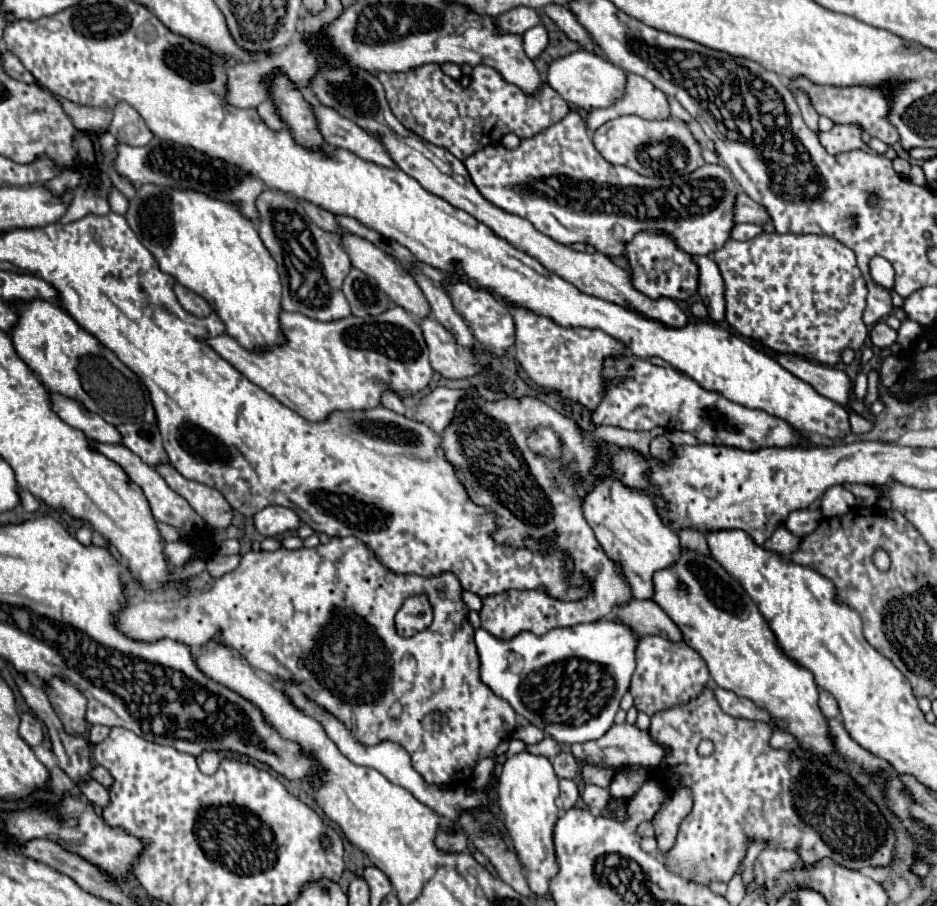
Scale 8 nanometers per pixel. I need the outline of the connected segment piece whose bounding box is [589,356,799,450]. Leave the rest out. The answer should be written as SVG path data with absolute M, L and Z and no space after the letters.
M609 356L603 360L601 376L605 380L605 394L599 406L589 412L593 424L607 424L623 430L651 430L655 426L679 428L697 432L699 442L735 446L741 450L799 446L799 436L785 420L769 416L763 410L735 404L719 392L707 392L671 366L659 368L635 356Z

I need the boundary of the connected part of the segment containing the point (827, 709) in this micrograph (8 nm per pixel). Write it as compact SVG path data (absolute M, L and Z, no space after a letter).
M819 690L819 708L821 708L821 712L823 712L825 718L839 716L837 702L835 702L835 698L827 690Z

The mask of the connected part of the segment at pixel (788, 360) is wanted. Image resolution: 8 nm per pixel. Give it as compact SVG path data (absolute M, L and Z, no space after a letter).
M777 352L777 354L773 354L773 358L785 370L789 370L797 378L805 380L807 384L811 384L825 398L829 398L837 404L847 404L849 390L851 390L851 380L843 370L833 368L833 366L815 364L815 362L809 362L805 358L791 356L791 354L779 354Z

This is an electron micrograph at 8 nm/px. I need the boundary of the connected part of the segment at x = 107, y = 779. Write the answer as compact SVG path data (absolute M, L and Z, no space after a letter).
M95 766L93 772L91 772L91 776L93 776L93 778L95 778L103 788L111 790L111 786L113 786L113 778L111 778L111 774L109 774L103 766Z

